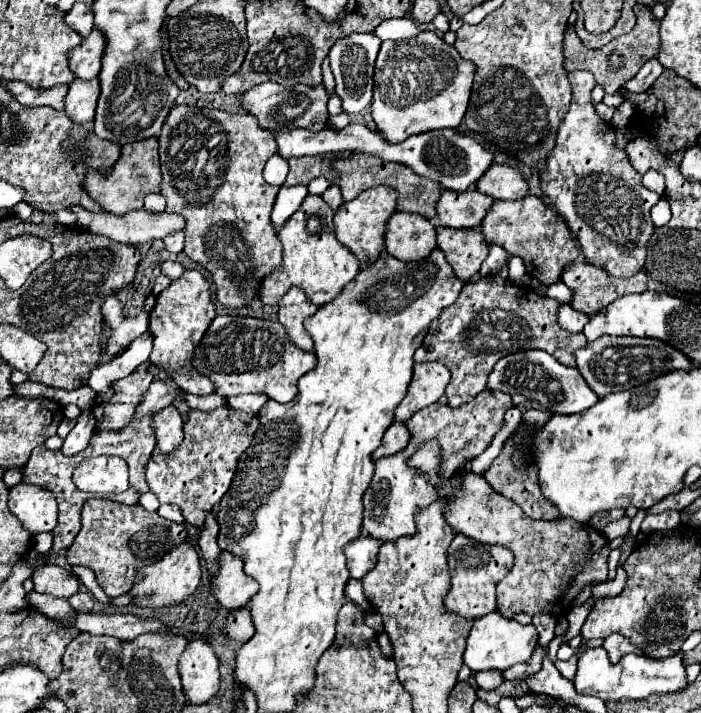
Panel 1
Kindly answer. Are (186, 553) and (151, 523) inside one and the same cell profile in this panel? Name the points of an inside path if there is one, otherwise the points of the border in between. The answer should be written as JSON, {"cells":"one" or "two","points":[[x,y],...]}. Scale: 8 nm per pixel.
{"cells":"two","points":[[130,592],[135,583],[135,576],[142,567],[153,565],[160,561],[166,553],[170,552],[170,549],[182,544],[188,536]]}

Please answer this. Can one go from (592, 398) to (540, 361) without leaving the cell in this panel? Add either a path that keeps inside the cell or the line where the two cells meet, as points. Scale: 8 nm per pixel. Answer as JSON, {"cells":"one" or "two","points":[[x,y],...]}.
{"cells":"one","points":[[548,362]]}

